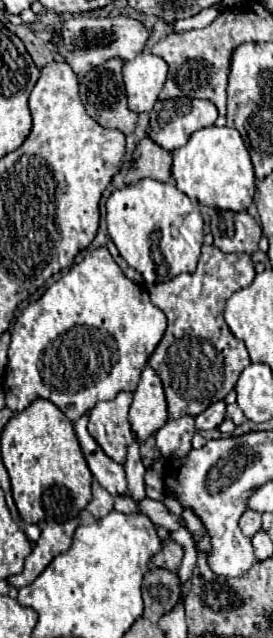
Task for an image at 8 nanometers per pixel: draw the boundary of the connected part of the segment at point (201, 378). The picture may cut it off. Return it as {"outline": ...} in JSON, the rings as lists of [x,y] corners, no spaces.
{"outline":[[[204,245],[196,273],[182,273],[150,289],[152,303],[160,307],[168,319],[168,329],[148,359],[148,365],[162,381],[168,419],[178,419],[186,413],[196,417],[212,403],[222,401],[234,389],[244,367],[250,365],[246,347],[230,333],[230,329],[226,329],[222,313],[228,297],[234,291],[248,287],[254,275],[250,255],[228,255],[214,245]]]}

